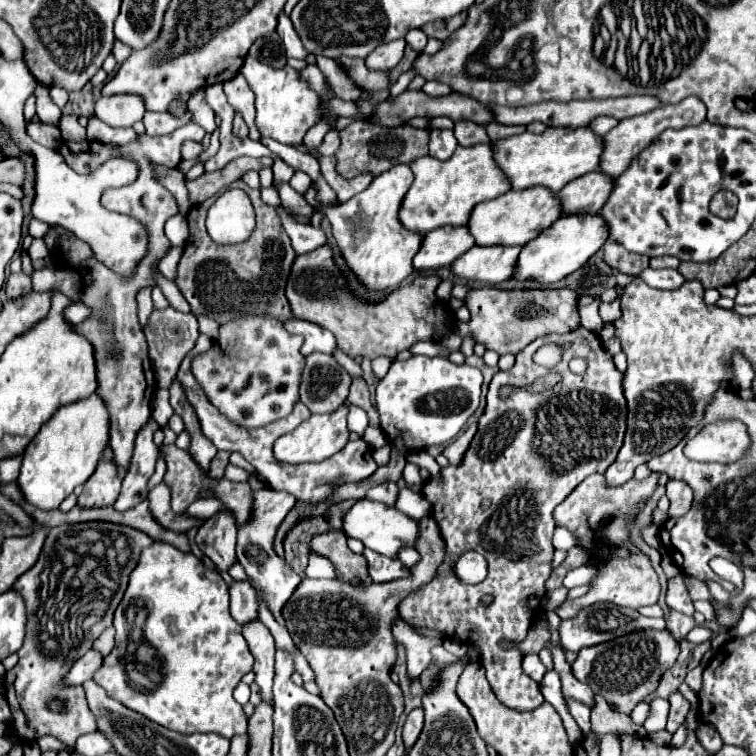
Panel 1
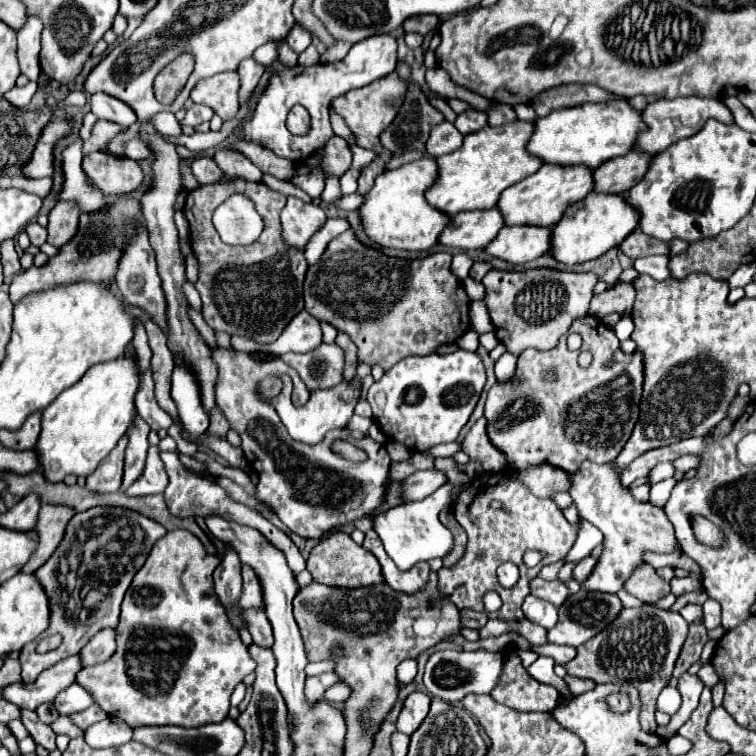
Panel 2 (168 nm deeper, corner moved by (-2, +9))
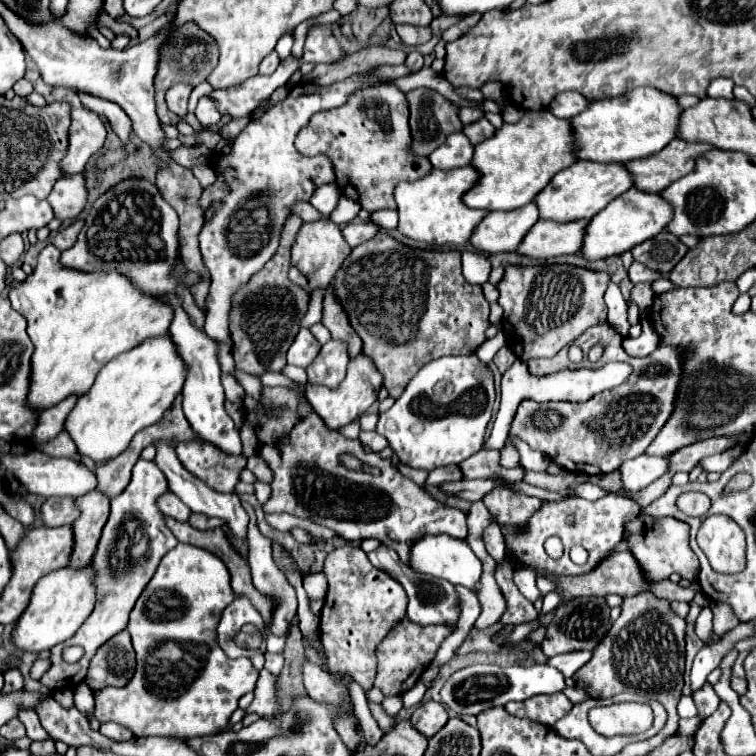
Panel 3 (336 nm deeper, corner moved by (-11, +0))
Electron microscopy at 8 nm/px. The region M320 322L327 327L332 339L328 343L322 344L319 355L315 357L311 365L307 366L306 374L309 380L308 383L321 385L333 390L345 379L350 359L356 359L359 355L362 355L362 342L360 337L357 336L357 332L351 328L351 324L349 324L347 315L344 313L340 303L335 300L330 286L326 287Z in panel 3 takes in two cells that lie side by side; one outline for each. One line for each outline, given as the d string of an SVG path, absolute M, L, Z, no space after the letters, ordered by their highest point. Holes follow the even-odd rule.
M330 286L326 287L320 321L331 333L333 339L343 341L347 345L349 358L356 359L362 355L362 342L357 332L351 328L346 313L340 303L335 300Z
M332 338L322 344L319 355L307 366L308 383L336 389L345 379L349 363L347 345Z

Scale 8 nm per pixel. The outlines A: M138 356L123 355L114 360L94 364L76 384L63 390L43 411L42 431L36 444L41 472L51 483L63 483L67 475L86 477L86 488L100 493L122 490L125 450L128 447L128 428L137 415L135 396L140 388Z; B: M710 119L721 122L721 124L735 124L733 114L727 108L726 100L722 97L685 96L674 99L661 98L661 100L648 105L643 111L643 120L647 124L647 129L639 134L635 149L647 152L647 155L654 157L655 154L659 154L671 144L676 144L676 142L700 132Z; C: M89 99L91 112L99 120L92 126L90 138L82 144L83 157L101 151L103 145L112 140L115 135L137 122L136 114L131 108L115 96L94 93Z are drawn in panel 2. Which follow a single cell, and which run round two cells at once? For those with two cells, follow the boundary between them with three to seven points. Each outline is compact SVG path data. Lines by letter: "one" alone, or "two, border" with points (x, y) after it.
A: two, border (126, 432), (106, 455), (87, 477)
B: one
C: two, border (99, 119), (113, 121), (124, 129)

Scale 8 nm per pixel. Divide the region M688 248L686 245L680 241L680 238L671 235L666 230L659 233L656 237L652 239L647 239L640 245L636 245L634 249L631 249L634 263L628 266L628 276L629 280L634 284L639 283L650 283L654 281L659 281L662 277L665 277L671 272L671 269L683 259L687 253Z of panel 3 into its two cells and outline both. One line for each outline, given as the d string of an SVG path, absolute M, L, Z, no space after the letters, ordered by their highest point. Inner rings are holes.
M663 230L656 237L636 245L630 253L634 262L642 263L653 270L661 270L668 275L687 251L688 248L680 241L680 238Z
M634 262L628 266L628 276L629 280L634 284L639 283L650 283L654 281L659 281L662 277L667 276L667 274L662 273L661 270L653 270L646 265L639 262Z

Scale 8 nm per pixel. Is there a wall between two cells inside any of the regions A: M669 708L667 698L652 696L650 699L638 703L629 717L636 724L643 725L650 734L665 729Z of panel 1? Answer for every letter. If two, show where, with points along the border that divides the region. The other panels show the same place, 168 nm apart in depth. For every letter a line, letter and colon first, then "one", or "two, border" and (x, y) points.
A: two, border (648, 700), (649, 706), (643, 724)

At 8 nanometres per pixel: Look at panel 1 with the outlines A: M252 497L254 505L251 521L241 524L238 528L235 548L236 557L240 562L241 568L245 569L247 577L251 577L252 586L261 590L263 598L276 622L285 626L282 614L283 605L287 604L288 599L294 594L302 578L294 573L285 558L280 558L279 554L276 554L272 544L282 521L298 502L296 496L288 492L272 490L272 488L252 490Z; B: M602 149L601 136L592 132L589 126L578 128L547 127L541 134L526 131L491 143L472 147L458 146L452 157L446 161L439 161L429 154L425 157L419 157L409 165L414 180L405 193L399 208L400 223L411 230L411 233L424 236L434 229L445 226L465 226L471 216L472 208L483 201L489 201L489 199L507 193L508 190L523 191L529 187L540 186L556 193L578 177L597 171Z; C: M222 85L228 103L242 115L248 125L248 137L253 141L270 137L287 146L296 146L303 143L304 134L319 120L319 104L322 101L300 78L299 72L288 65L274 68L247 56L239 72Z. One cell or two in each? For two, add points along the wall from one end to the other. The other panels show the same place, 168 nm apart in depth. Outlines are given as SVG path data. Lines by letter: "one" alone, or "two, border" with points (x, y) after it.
A: one
B: two, border (491, 143), (490, 150), (493, 161), (504, 174), (510, 189)
C: two, border (238, 72), (244, 77), (254, 94), (254, 125), (261, 136)

